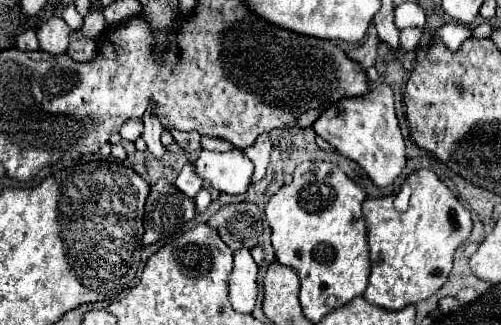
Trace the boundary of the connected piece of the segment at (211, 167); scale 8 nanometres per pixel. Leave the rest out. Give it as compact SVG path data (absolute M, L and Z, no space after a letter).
M233 149L227 153L217 151L201 151L197 161L193 163L195 173L219 193L241 195L247 191L253 165L243 157L243 151Z

